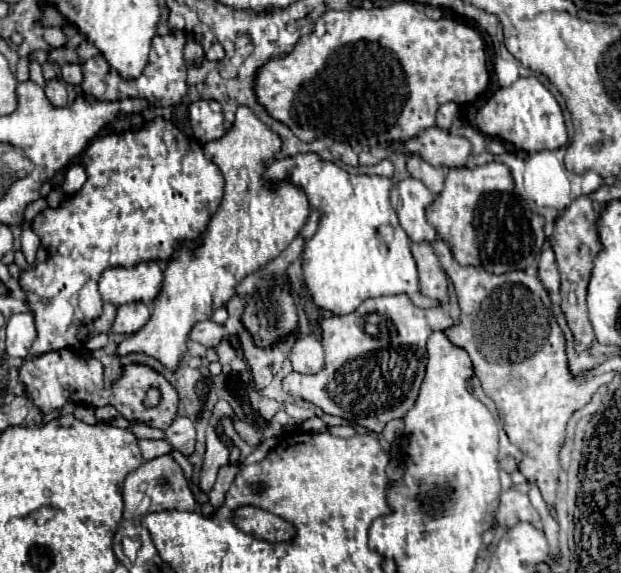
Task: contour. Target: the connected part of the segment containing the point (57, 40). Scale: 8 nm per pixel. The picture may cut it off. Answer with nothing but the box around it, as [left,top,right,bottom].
[44,27,68,47]

